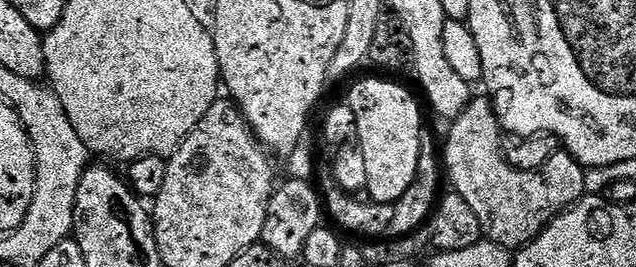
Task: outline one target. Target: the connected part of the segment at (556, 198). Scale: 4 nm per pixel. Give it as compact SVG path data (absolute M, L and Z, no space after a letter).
M487 97L472 98L471 103L455 119L450 120L447 131L447 140L441 143L441 167L445 172L445 179L451 182L450 190L456 195L465 197L465 205L477 213L477 221L481 225L484 236L490 242L508 249L518 249L538 239L539 234L547 224L555 220L564 211L575 206L584 198L587 187L587 179L583 164L567 154L566 150L559 150L541 169L536 171L522 171L513 169L503 160L503 153L498 145L501 138L499 118L495 115L495 108L491 106L491 100Z

